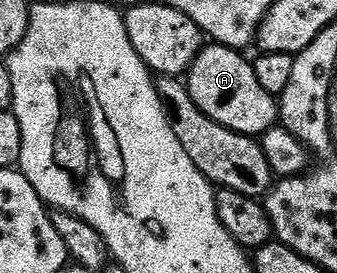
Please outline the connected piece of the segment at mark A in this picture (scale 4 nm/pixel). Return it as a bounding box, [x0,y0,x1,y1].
[185,44,279,135]

